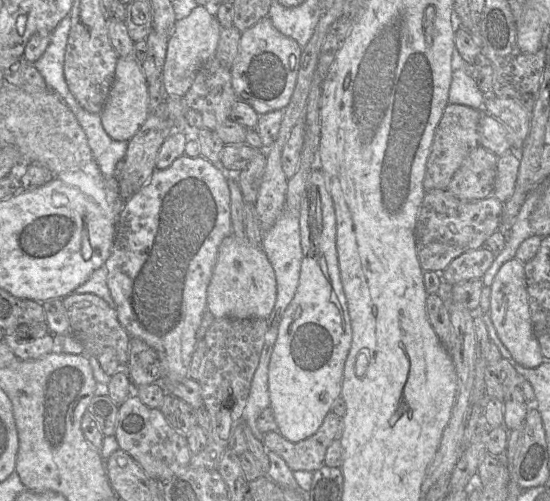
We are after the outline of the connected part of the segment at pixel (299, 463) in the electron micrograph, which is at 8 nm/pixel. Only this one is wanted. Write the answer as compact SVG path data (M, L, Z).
M328 412L315 434L309 438L293 443L278 431L265 433L265 447L282 457L292 471L305 470L314 472L324 464L327 448L338 438L340 420L337 415Z

